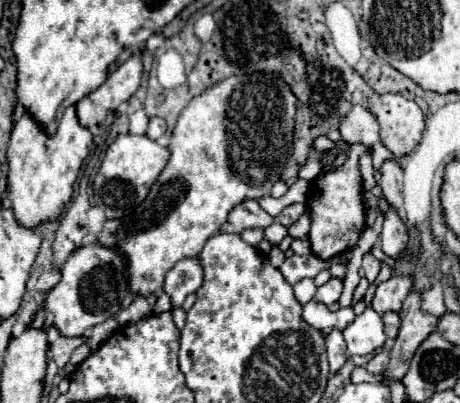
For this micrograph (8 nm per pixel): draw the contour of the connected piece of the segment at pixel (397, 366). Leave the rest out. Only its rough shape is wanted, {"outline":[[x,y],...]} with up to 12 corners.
{"outline":[[409,293],[403,329],[391,349],[385,377],[403,379],[417,347],[437,329],[437,315]]}

